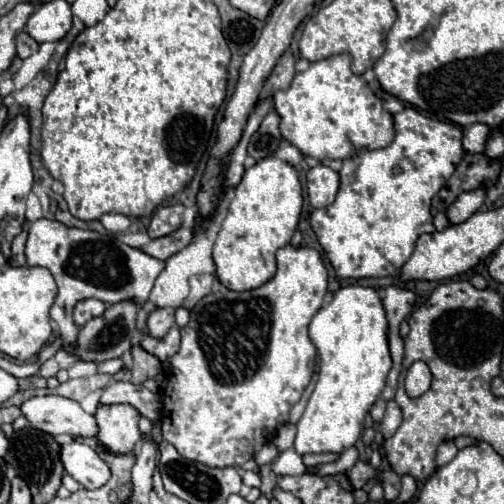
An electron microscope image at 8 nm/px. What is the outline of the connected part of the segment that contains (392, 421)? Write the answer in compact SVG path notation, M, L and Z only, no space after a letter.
M390 400L388 406L386 406L386 414L380 422L380 432L384 434L384 438L390 438L398 430L400 424L402 424L402 410L398 408L396 402Z

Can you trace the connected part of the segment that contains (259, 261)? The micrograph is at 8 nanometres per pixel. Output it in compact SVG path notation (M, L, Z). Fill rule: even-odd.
M268 156L248 168L234 190L234 198L214 244L218 280L234 292L254 290L266 284L276 272L276 250L290 244L300 220L300 210L302 186L294 166Z

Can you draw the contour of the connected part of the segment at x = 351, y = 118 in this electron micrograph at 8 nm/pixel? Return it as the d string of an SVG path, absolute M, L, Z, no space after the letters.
M336 54L312 62L308 70L294 76L288 90L274 94L274 106L282 118L280 132L304 156L344 160L362 148L386 148L394 140L392 114L384 110L382 100L370 90L368 82L352 74L348 58L348 54Z

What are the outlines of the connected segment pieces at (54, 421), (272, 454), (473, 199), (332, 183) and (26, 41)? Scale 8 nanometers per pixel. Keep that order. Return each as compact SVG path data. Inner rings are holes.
M34 396L30 400L26 400L22 406L20 406L22 414L30 420L30 424L42 432L48 432L52 436L58 436L58 434L68 434L72 438L92 438L98 434L98 424L96 424L96 418L88 412L84 412L80 408L78 402L74 400L68 400L68 398L62 398L62 396Z
M266 444L266 446L264 446L264 448L254 456L254 460L256 460L258 466L264 466L264 464L270 464L276 456L278 456L276 446L274 446L274 444Z
M480 186L480 188L470 190L470 192L462 192L462 194L454 200L454 204L446 210L448 222L450 222L452 226L466 222L474 212L480 210L480 206L484 204L484 198L486 198L486 186Z
M320 164L308 172L308 198L314 208L330 206L338 194L340 176L332 168Z
M20 32L16 36L16 52L18 52L18 56L22 60L28 58L28 56L32 56L34 52L38 52L38 48L40 48L40 44L34 38L30 38L26 32Z

